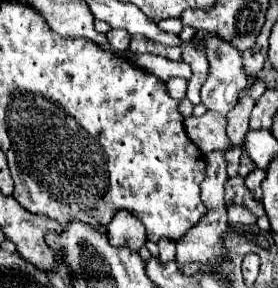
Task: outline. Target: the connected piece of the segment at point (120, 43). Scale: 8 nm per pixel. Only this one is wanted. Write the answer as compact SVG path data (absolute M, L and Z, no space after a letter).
M112 29L110 33L106 33L106 37L114 49L128 49L128 45L130 45L130 35L120 29Z

